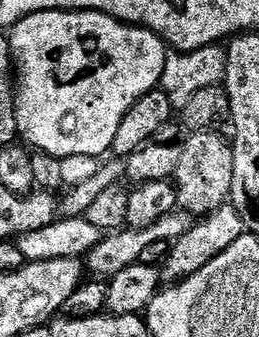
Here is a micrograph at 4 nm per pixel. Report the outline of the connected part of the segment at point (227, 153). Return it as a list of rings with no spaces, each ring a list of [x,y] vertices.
[[[200,130],[188,133],[182,148],[181,160],[177,160],[173,175],[178,209],[190,216],[206,216],[217,208],[228,205],[233,184],[231,142],[223,139],[219,132]]]

